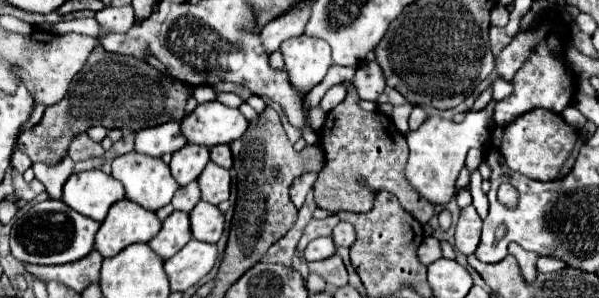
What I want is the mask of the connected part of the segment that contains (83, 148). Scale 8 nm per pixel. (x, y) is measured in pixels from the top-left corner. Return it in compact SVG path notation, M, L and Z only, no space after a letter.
M79 133L71 147L69 147L69 157L77 163L77 161L85 161L89 157L101 157L105 153L105 149L101 147L101 143L93 141L87 133Z

